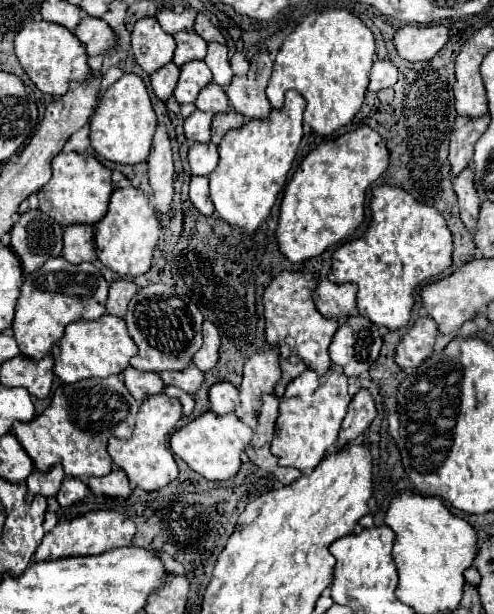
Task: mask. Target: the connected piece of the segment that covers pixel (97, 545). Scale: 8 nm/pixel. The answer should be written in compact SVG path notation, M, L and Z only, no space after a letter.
M91 511L73 521L59 523L51 533L47 533L41 545L37 547L33 561L41 563L45 559L61 559L69 555L97 555L115 547L131 545L133 535L135 535L135 525L125 515L115 513L115 511Z

